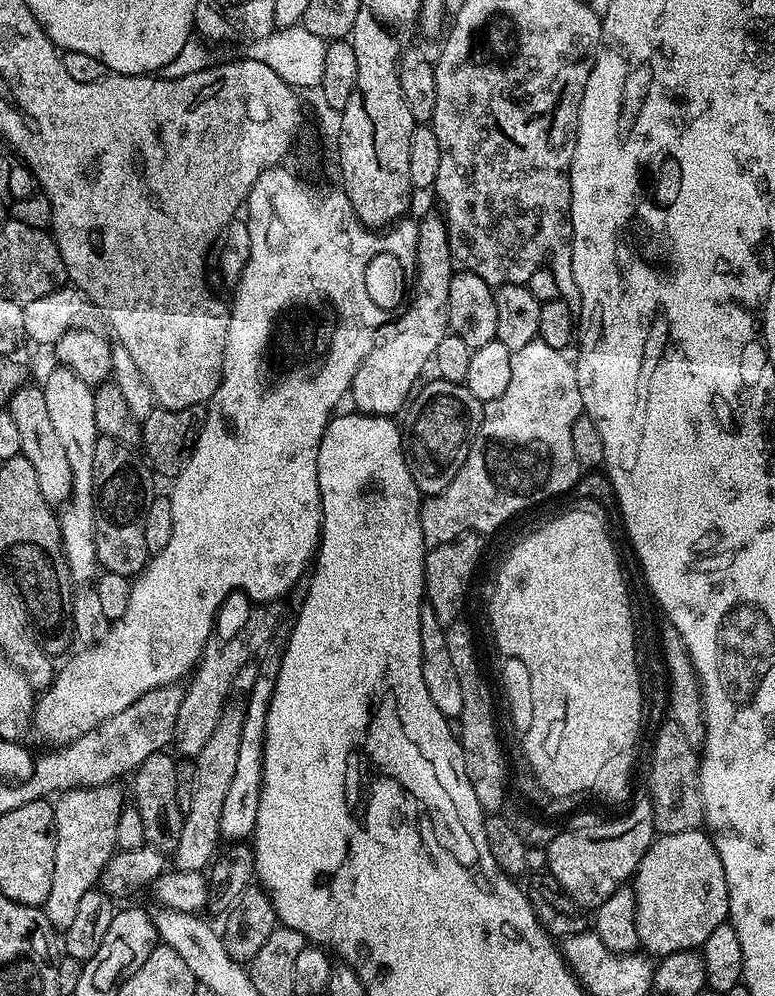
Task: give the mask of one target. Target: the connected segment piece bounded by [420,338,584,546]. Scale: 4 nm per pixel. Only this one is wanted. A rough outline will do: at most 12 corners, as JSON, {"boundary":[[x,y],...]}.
{"boundary":[[539,338],[442,491],[425,545],[575,489],[576,365]]}

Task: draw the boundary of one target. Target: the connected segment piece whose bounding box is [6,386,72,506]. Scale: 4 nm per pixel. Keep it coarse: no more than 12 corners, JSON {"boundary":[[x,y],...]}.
{"boundary":[[43,387],[19,388],[6,407],[42,498],[63,506],[70,461]]}

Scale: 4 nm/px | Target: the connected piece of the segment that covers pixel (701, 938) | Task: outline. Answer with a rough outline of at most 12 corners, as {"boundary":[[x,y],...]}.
{"boundary":[[704,830],[657,835],[636,867],[640,948],[703,949],[728,920]]}

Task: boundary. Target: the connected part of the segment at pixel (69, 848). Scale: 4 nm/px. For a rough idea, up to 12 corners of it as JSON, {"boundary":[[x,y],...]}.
{"boundary":[[115,783],[54,800],[54,882],[42,905],[69,928],[117,851]]}

